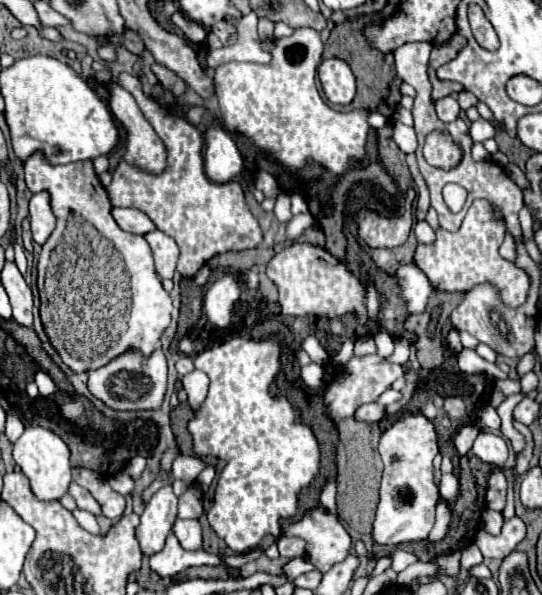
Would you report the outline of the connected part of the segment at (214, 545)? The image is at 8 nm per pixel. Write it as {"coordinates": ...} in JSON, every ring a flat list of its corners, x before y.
{"coordinates":[[201,515,199,523,201,523,201,527,203,527,203,549,205,549,205,551,215,553,215,555,233,555,233,551,231,551,219,537,213,535,213,531,211,531,205,515]]}

